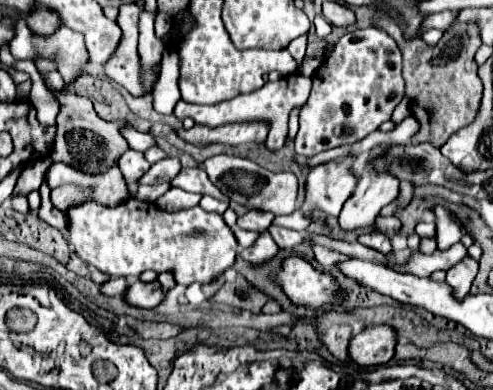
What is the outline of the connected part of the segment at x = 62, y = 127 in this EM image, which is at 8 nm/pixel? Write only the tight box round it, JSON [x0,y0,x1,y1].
[49,93,129,175]

